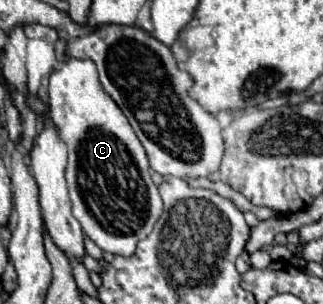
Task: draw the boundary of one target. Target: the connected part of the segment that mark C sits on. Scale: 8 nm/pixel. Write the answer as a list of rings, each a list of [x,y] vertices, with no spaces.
[[[66,59],[60,69],[52,71],[48,95],[50,117],[60,127],[60,137],[68,147],[66,183],[72,215],[102,251],[132,255],[136,243],[150,235],[164,207],[158,187],[150,179],[150,165],[140,139],[104,91],[92,59]]]

